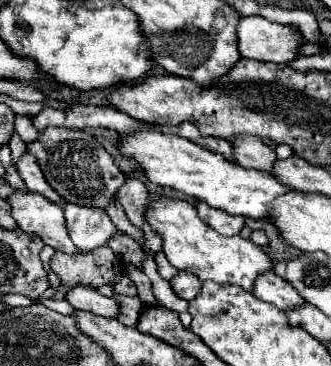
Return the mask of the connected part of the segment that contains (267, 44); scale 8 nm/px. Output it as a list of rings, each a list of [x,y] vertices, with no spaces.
[[[242,16],[238,26],[238,52],[244,58],[290,64],[298,58],[304,36],[292,26],[274,24],[262,16]]]

